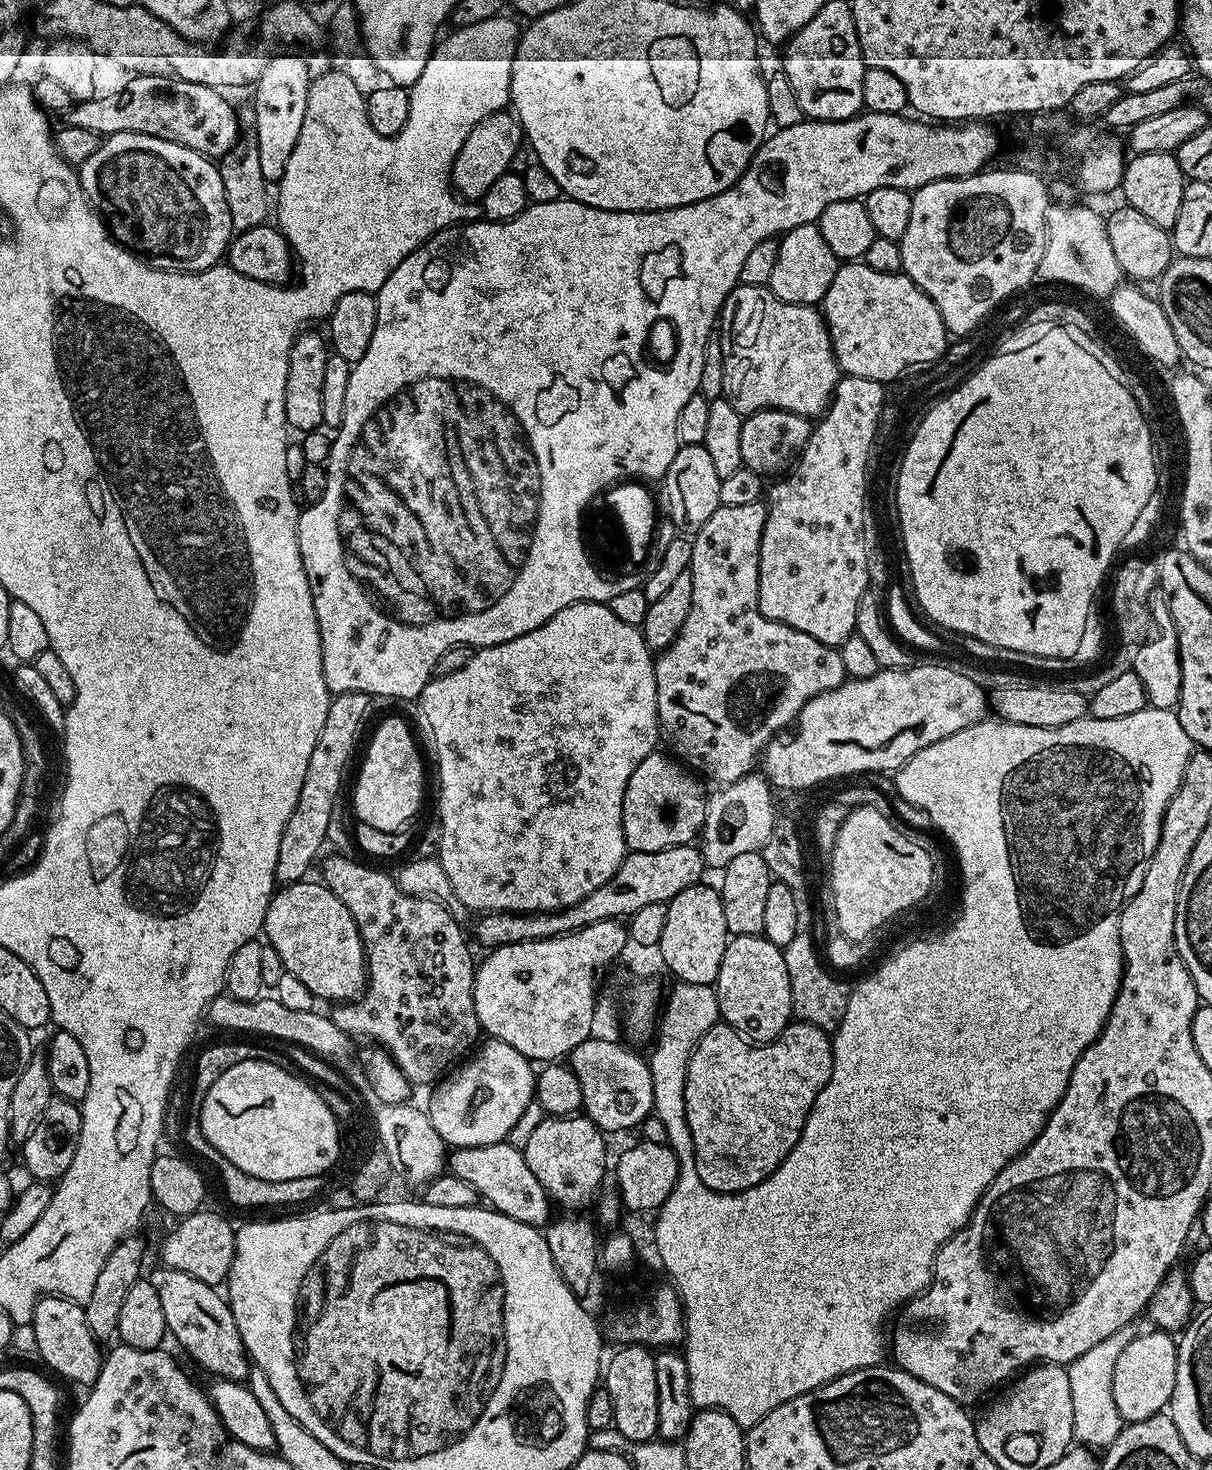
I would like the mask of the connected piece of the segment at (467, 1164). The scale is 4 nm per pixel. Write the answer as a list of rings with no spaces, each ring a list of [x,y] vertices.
[[[509,1142],[457,1148],[447,1157],[446,1168],[462,1182],[470,1182],[477,1197],[487,1207],[495,1208],[503,1216],[516,1216],[516,1208],[522,1207],[527,1200],[534,1199],[536,1192],[538,1196],[538,1185],[534,1174],[530,1174],[530,1166],[526,1166],[523,1151],[516,1149]]]

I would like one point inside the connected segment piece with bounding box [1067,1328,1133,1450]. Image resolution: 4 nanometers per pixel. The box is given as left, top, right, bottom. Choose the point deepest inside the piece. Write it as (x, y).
(1097, 1421)

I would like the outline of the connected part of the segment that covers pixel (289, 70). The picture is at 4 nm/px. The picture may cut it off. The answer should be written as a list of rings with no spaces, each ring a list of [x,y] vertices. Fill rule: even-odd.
[[[281,54],[273,56],[254,81],[256,93],[252,96],[250,111],[258,146],[258,162],[262,166],[262,174],[270,182],[280,181],[290,154],[294,154],[294,146],[298,146],[298,134],[302,134],[313,79],[313,73],[308,73],[308,64],[300,54]]]

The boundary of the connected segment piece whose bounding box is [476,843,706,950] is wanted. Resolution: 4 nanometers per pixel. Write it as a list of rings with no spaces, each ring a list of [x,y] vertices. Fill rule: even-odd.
[[[695,843],[679,844],[653,852],[629,851],[624,857],[622,866],[598,890],[586,894],[582,902],[574,906],[554,910],[553,912],[486,912],[479,917],[476,924],[476,940],[491,950],[503,944],[514,942],[534,942],[542,938],[565,936],[571,932],[582,930],[586,926],[594,926],[594,922],[607,920],[623,921],[632,916],[642,906],[651,906],[654,902],[667,904],[682,890],[701,883],[705,879],[706,865],[704,856]]]

